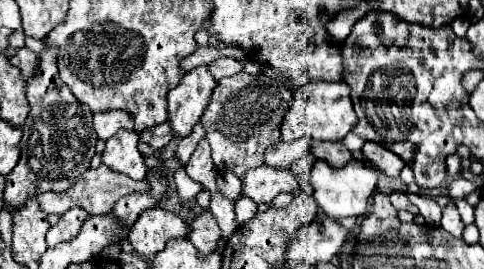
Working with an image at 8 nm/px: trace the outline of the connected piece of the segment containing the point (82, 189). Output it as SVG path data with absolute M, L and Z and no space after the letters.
M100 165L98 169L86 169L86 173L82 173L82 177L78 177L78 181L66 189L66 191L46 191L42 195L38 195L36 199L40 201L40 207L44 213L58 213L62 215L64 211L68 211L70 207L78 205L82 207L84 211L88 211L90 215L102 215L102 213L108 213L112 211L114 203L124 197L124 195L130 195L130 193L136 193L136 191L146 191L148 189L148 183L146 181L130 181L130 177L126 175L120 175L120 173L114 173L110 169L106 169L106 165Z

